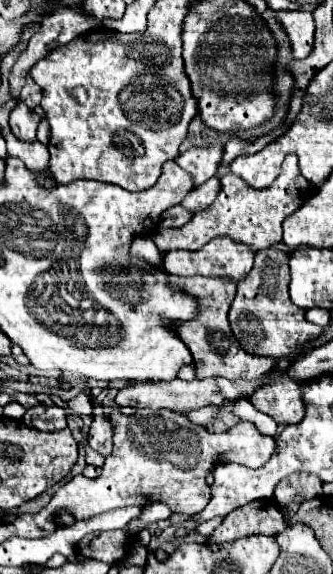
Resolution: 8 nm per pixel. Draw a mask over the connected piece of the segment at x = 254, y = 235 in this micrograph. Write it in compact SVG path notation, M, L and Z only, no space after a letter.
M289 154L285 158L281 174L265 190L253 190L243 180L239 180L235 174L227 172L221 178L221 192L211 206L193 214L193 218L183 228L171 228L171 230L159 228L153 236L153 242L157 244L161 254L175 250L175 248L179 248L179 250L199 250L201 246L205 246L209 240L213 240L217 236L227 236L227 238L235 240L237 244L245 244L253 250L269 248L273 242L281 240L281 222L289 214L293 214L313 194L315 194L313 184L309 184L301 176L295 154Z

